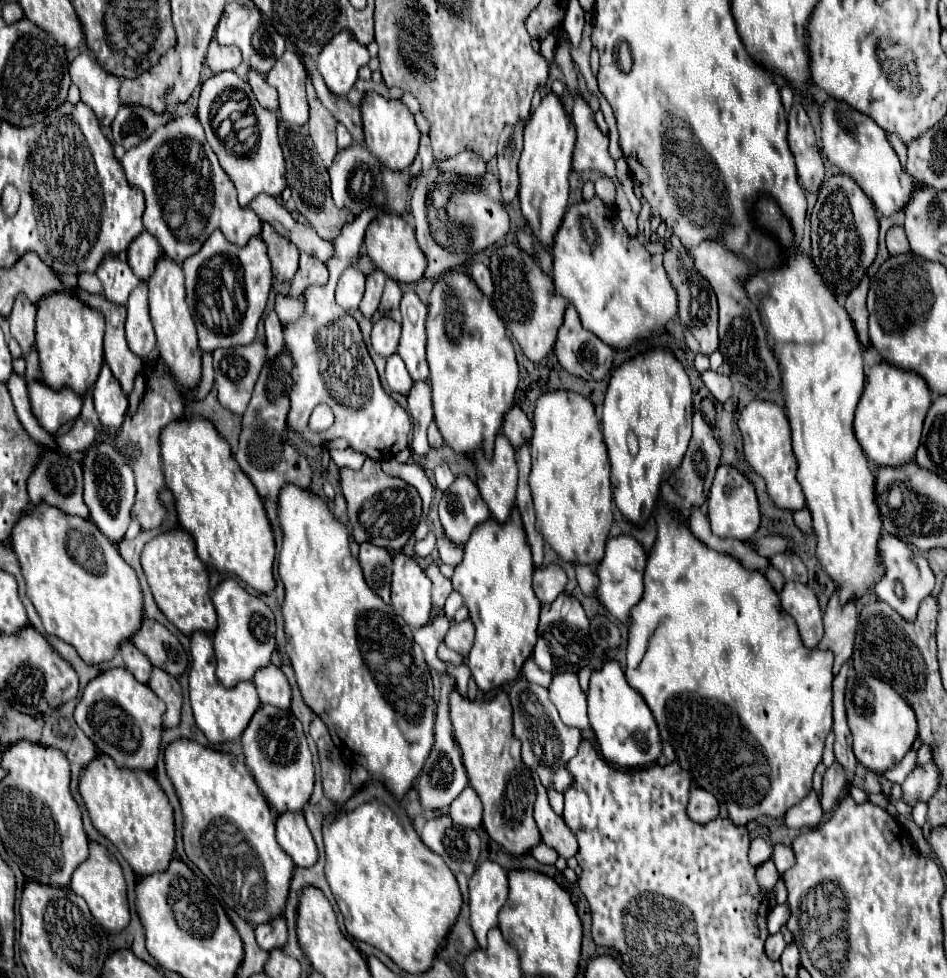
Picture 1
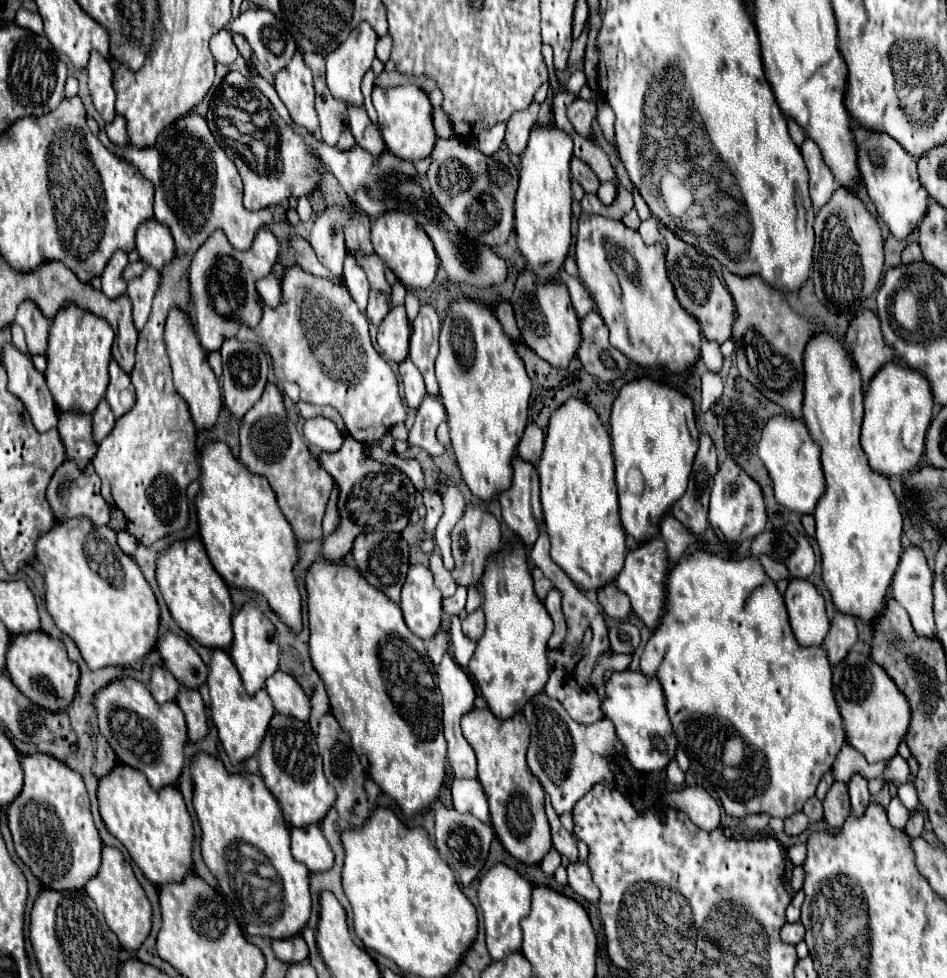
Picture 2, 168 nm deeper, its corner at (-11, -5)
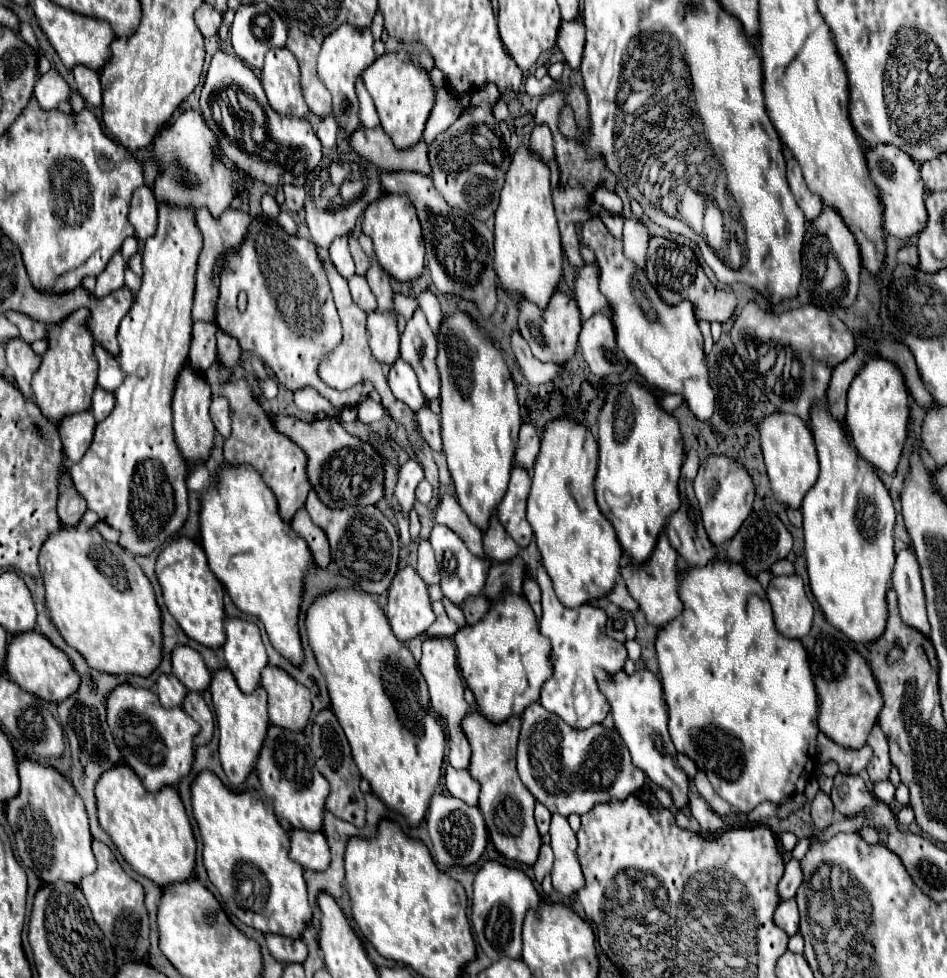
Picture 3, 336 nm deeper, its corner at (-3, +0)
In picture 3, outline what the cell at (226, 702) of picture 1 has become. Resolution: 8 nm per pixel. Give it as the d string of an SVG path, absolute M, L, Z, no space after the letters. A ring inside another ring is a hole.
M221 667L213 671L209 691L213 695L213 711L219 725L219 759L223 765L223 771L231 785L241 785L247 777L247 773L255 767L257 755L261 751L269 717L267 717L267 693L263 687L258 686L251 695L245 695L239 691L235 677L227 667Z

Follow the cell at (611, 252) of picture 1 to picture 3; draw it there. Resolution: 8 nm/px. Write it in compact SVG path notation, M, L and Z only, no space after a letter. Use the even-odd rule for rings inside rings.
M589 219L581 225L581 243L595 253L599 269L599 291L611 307L611 321L617 333L617 345L649 385L665 391L679 393L691 411L703 419L711 417L715 409L715 395L709 387L709 373L703 353L703 337L697 327L691 303L675 307L661 301L659 293L647 279L645 269L639 269L623 253L623 241L615 239L601 219Z

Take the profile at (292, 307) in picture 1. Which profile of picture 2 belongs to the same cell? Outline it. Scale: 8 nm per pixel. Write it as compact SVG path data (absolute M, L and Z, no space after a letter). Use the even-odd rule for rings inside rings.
M277 261L273 266L271 273L256 282L257 290L265 303L271 308L277 307L281 301L280 273L282 273L281 265Z

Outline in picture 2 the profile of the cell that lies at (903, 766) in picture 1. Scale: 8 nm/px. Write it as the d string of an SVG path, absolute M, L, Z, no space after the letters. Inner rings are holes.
M847 742L843 744L835 764L833 764L833 778L841 782L849 782L853 774L861 774L865 778L875 778L885 769L885 762L881 764L869 764L855 748L851 748Z

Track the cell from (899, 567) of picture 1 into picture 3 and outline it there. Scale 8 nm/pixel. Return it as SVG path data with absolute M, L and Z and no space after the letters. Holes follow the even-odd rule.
M901 549L897 553L891 587L897 593L901 621L917 631L923 631L923 635L929 635L929 621L925 613L925 597L923 597L919 563L911 549Z

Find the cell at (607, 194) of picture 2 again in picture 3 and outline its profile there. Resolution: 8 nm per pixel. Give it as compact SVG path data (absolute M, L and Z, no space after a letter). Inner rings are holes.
M599 187L595 191L595 195L593 195L593 201L597 201L599 205L603 205L611 213L621 213L621 199L617 197L615 191L609 191L605 187Z

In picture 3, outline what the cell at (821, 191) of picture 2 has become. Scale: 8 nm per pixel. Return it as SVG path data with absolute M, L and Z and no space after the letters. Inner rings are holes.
M787 163L787 179L789 179L789 187L791 187L791 191L793 191L793 197L795 197L797 205L803 209L805 217L807 217L807 219L819 217L819 213L821 213L821 209L823 209L823 201L821 201L819 195L815 195L815 193L807 187L799 163Z

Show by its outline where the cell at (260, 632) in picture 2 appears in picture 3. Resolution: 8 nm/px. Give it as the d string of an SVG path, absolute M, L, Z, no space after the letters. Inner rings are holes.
M227 617L225 631L225 665L235 675L239 689L243 693L251 693L259 685L261 669L267 665L267 653L261 641L259 627L239 617Z

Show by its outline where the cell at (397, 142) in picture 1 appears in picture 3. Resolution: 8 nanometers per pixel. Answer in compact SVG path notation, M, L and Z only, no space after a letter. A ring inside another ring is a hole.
M385 53L363 71L363 83L373 97L381 127L391 137L393 145L399 149L417 145L423 139L425 125L435 103L435 89L427 71L421 69L417 57L409 57L405 53Z

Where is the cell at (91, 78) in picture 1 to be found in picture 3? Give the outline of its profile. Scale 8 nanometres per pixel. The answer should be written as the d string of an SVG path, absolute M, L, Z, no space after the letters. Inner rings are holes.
M77 65L73 69L75 75L75 83L79 87L79 93L85 97L85 101L93 107L101 107L103 103L103 95L101 95L101 77L99 71L93 71L85 65Z

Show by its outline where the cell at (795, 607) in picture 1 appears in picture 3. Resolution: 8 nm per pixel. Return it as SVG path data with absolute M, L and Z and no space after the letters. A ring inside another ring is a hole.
M799 575L773 577L767 589L773 607L775 627L789 639L803 639L809 635L813 623L813 605L807 599L805 583Z

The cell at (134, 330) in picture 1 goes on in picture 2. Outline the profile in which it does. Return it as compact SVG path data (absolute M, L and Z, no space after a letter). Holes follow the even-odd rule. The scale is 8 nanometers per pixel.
M149 266L139 280L131 280L131 284L127 286L127 296L133 302L133 320L135 320L137 330L141 330L145 326L143 322L147 322L149 318L153 296L157 290L155 286L159 284L157 280L159 276L155 276L155 268Z

